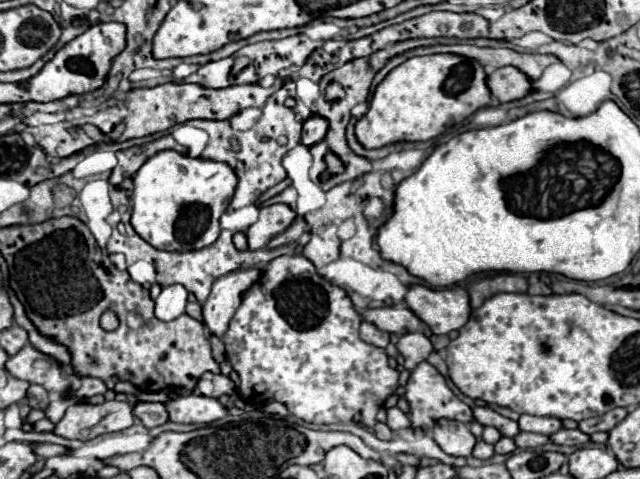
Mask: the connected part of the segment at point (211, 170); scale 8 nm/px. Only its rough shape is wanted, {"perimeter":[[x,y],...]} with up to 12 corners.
{"perimeter":[[157,152],[133,176],[135,232],[157,250],[219,238],[229,164]]}

